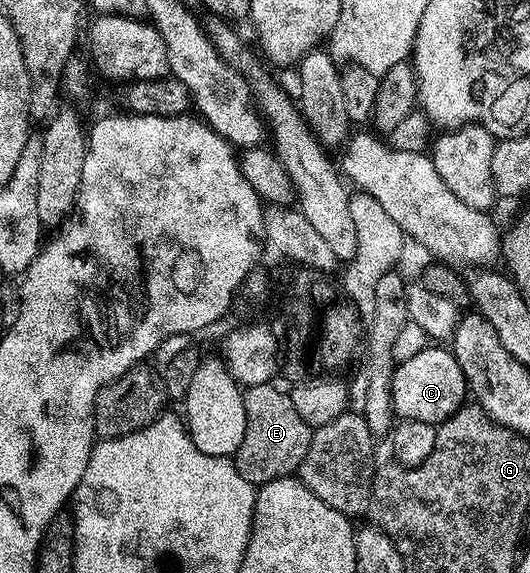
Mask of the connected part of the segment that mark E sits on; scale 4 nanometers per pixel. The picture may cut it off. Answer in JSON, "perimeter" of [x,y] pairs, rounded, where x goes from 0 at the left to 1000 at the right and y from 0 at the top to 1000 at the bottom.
{"perimeter":[[[515,668],[472,672],[460,681],[466,745],[458,752],[458,773],[451,773],[443,792],[443,810],[451,829],[458,829],[458,836],[472,839],[479,850],[502,846],[528,832],[555,831],[566,820],[572,794],[579,794],[579,780],[587,780],[591,764],[591,749],[579,738],[572,738],[564,717],[557,717],[557,703],[549,703],[545,686],[521,679],[519,674]]]}

